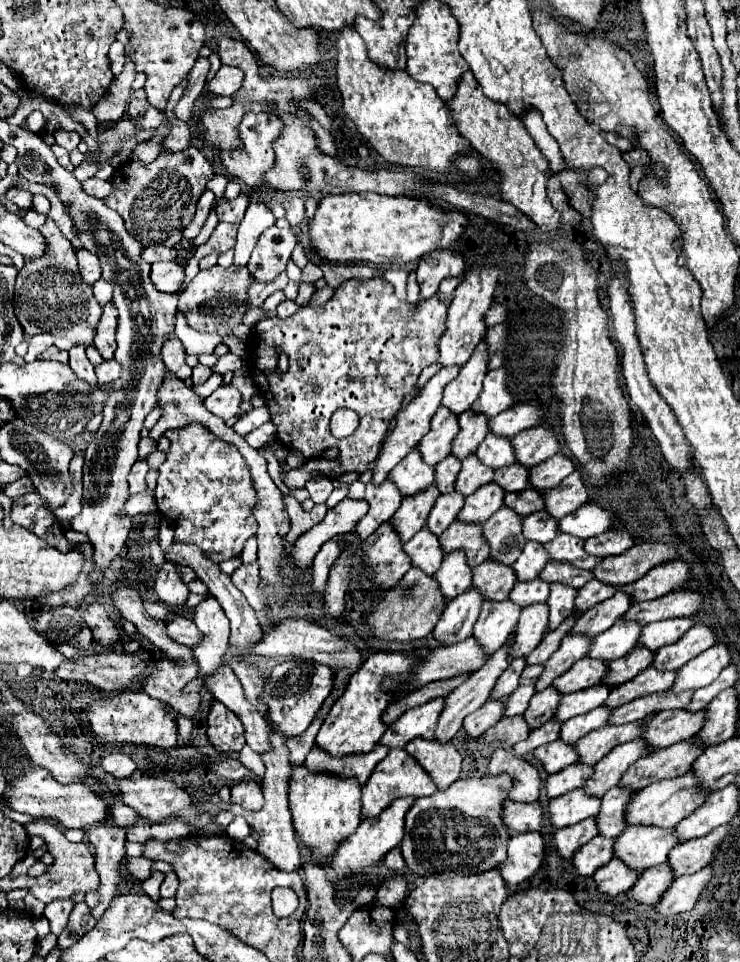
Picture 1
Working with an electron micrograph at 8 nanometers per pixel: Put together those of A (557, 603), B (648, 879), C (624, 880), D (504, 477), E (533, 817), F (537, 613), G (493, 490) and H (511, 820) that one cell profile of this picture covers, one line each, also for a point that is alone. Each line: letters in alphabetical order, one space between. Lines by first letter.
A
B
C
D
E H
F
G

